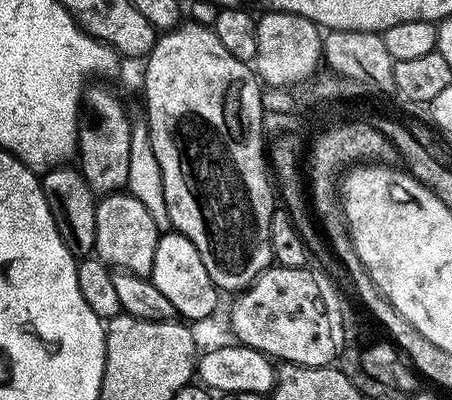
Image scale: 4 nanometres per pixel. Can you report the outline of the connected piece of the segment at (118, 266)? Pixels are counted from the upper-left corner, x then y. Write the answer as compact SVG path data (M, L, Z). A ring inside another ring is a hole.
M127 191L105 196L96 206L95 255L116 270L132 272L135 276L151 277L154 266L154 250L162 233L138 198Z

